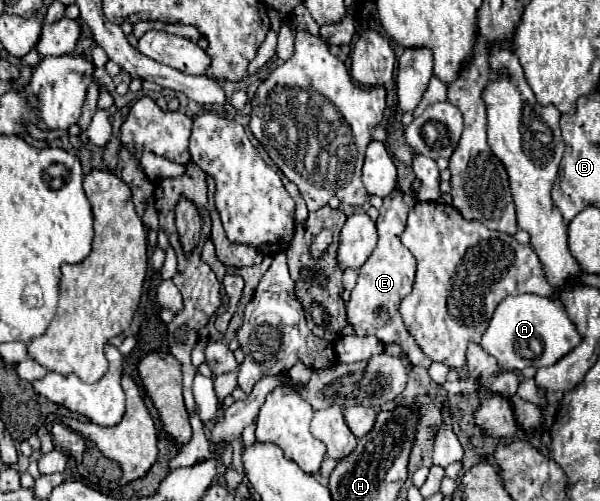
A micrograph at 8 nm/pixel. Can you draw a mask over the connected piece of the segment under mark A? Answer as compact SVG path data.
M512 295L506 297L494 311L494 317L482 335L482 349L492 355L506 371L522 371L526 367L548 367L568 355L582 343L582 335L570 321L566 307L558 297Z

